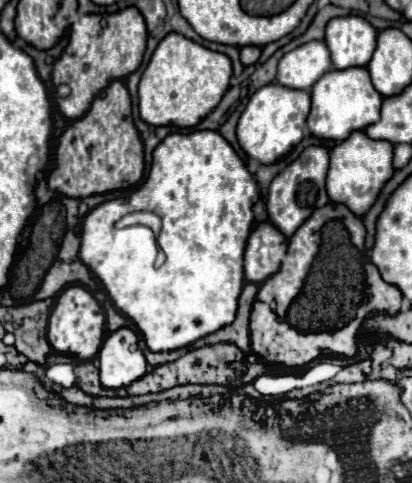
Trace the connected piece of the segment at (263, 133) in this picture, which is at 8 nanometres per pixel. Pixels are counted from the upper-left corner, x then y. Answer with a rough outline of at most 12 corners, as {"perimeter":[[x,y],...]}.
{"perimeter":[[280,83],[250,97],[236,129],[270,165],[302,141],[310,93]]}

